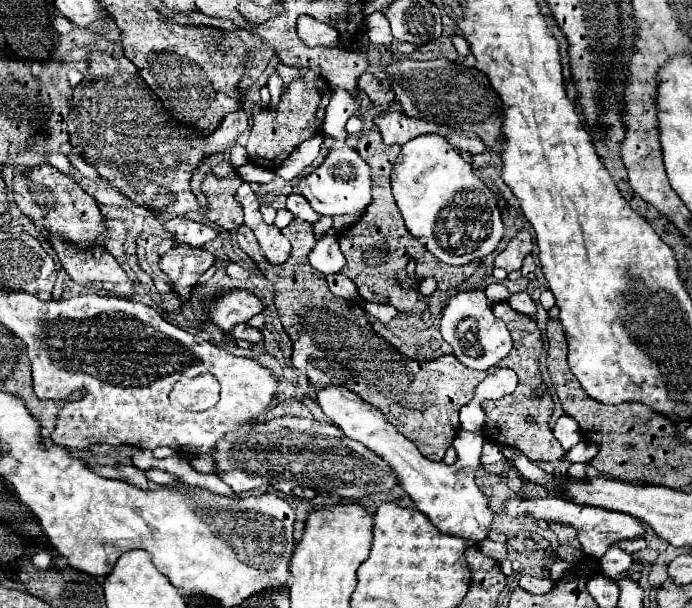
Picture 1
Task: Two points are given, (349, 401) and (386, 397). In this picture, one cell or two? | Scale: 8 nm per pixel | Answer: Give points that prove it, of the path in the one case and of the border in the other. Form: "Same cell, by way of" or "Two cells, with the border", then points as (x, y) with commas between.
Two cells, with the border (339, 385), (345, 385), (347, 388), (355, 391), (365, 402), (378, 408), (405, 438), (408, 438), (415, 444), (425, 458), (435, 461)

